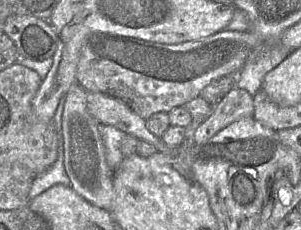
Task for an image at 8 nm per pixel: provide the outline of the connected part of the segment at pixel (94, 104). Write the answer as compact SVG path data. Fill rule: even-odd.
M88 92L87 109L100 125L114 126L127 135L148 142L157 152L173 154L176 149L168 147L160 137L152 134L146 127L146 120L117 98L100 92Z

